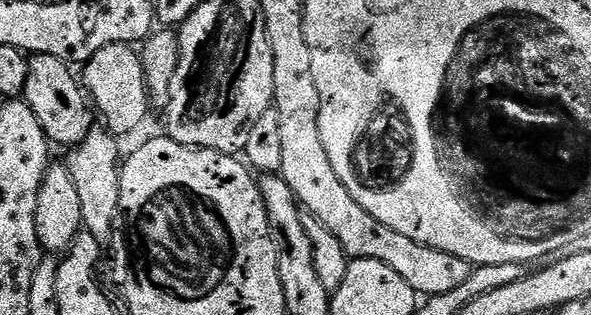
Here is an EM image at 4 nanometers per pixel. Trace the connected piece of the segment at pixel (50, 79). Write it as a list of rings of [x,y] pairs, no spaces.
[[[32,55],[28,61],[26,89],[22,96],[23,102],[28,103],[30,109],[34,109],[34,117],[38,117],[38,125],[42,125],[49,144],[56,146],[57,143],[65,149],[79,147],[94,126],[93,108],[86,98],[77,72],[75,75],[71,70],[75,71],[65,60],[58,57]]]

